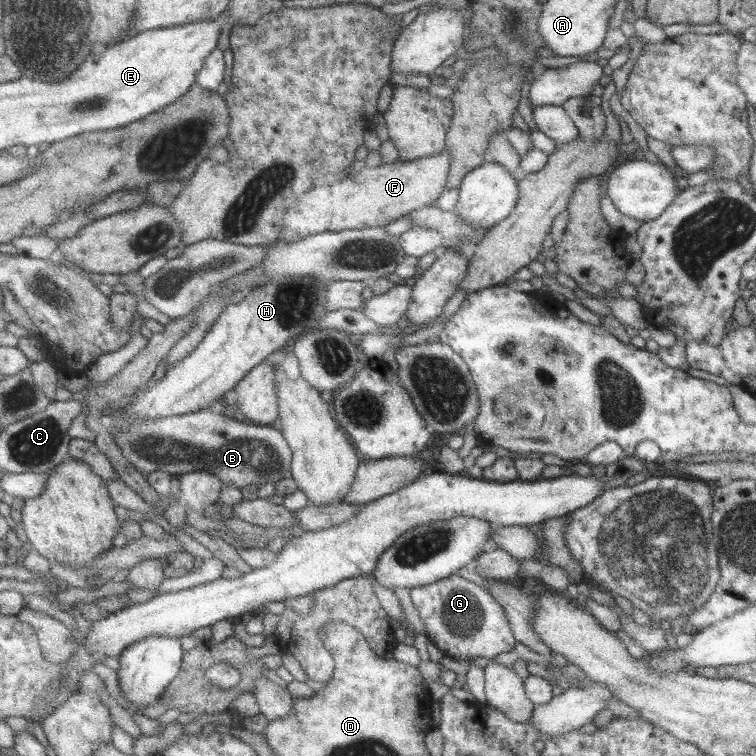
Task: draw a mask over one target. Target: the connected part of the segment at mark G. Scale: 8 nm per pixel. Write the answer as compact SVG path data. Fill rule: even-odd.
M451 575L424 587L411 588L408 594L423 623L424 636L452 659L467 661L479 656L492 660L515 646L503 607L473 582Z

